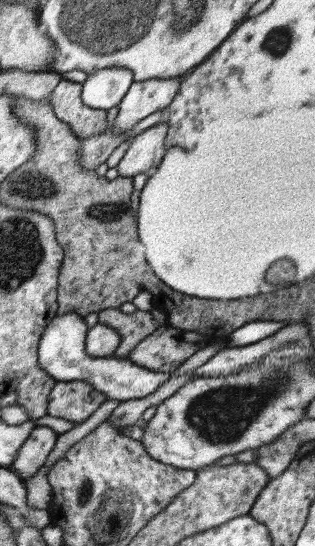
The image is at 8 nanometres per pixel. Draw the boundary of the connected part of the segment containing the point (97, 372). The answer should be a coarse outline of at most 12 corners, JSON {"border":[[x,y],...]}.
{"border":[[76,311],[56,314],[40,338],[40,367],[84,380],[109,400],[144,398],[170,378],[85,352]]}

